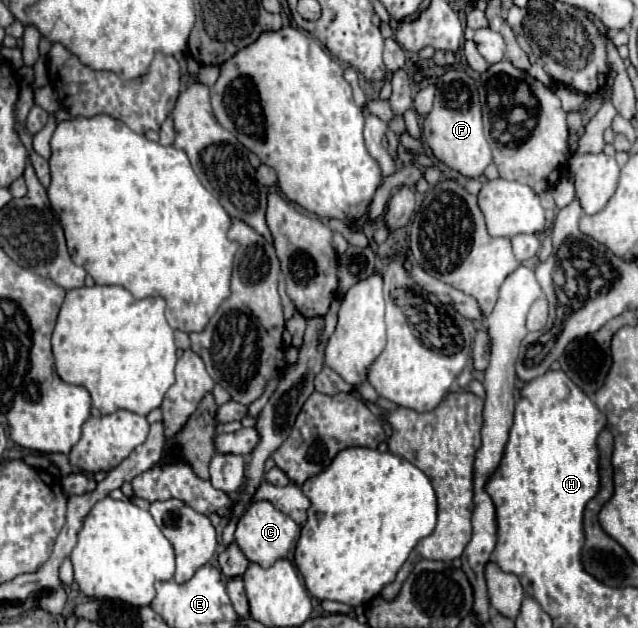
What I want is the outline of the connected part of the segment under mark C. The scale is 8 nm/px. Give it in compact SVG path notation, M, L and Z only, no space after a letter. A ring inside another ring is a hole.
M252 501L252 505L248 505L248 509L244 511L244 517L238 521L234 541L242 549L242 553L248 557L250 563L270 567L278 559L286 557L298 533L300 533L300 527L292 521L292 517L278 511L270 501Z

